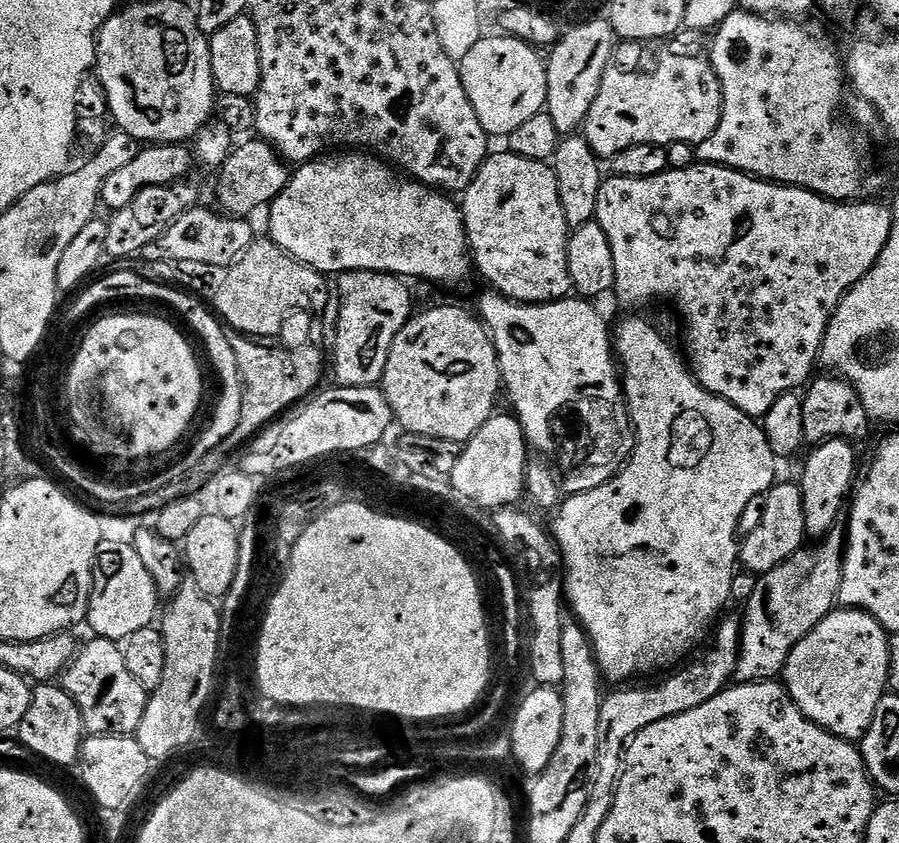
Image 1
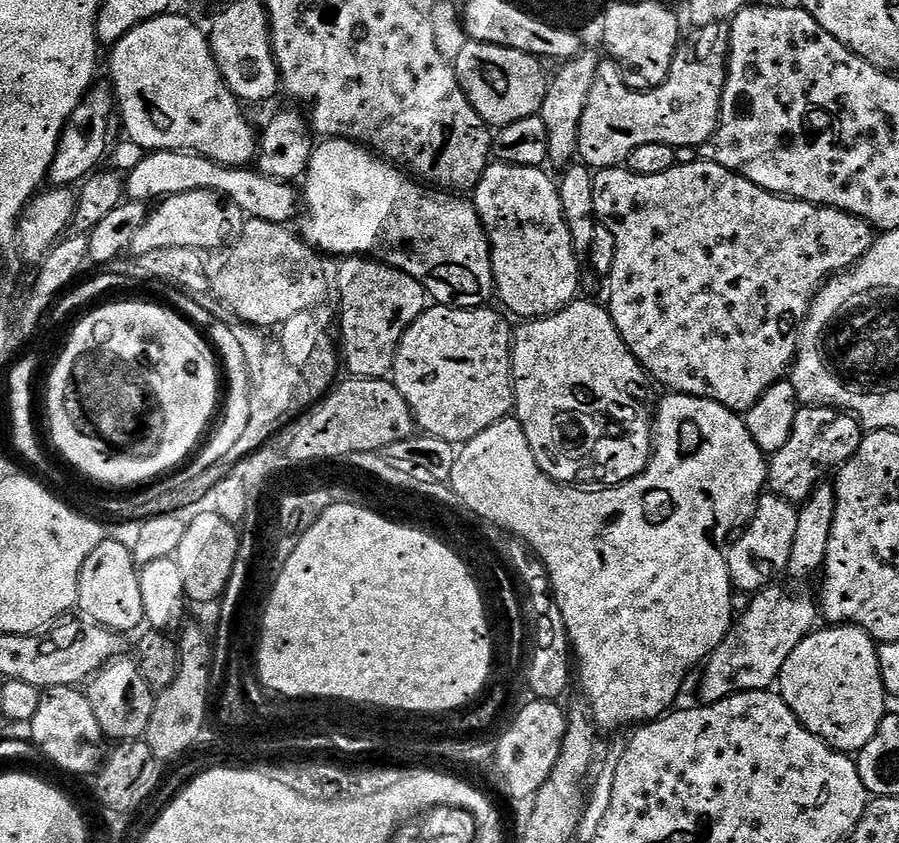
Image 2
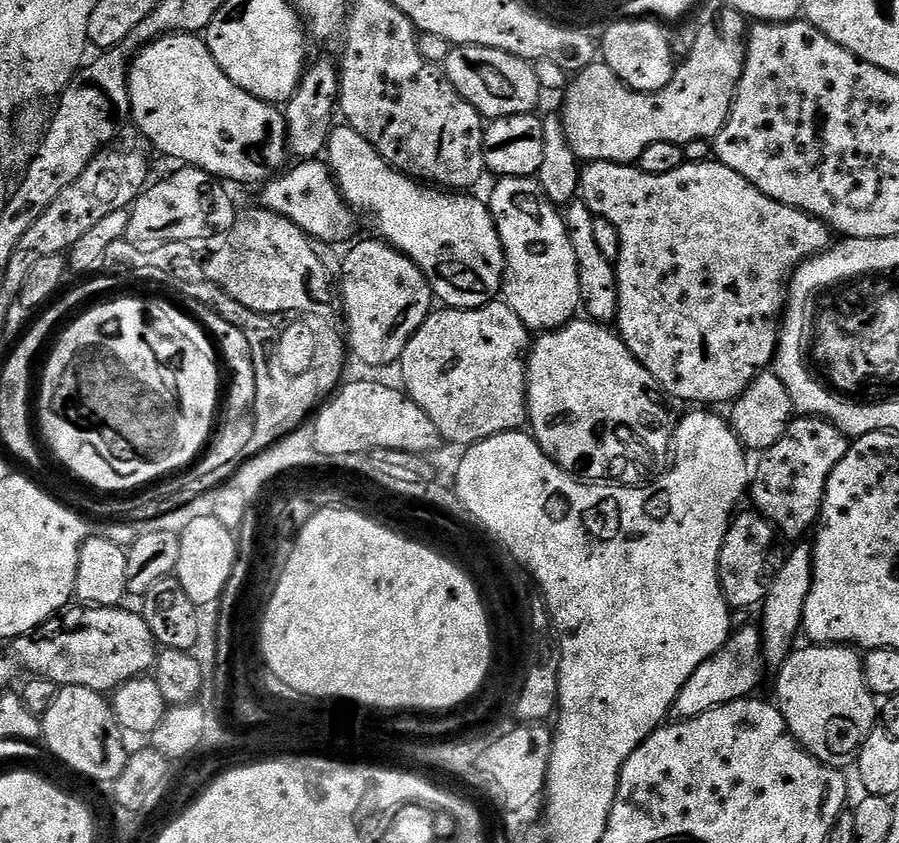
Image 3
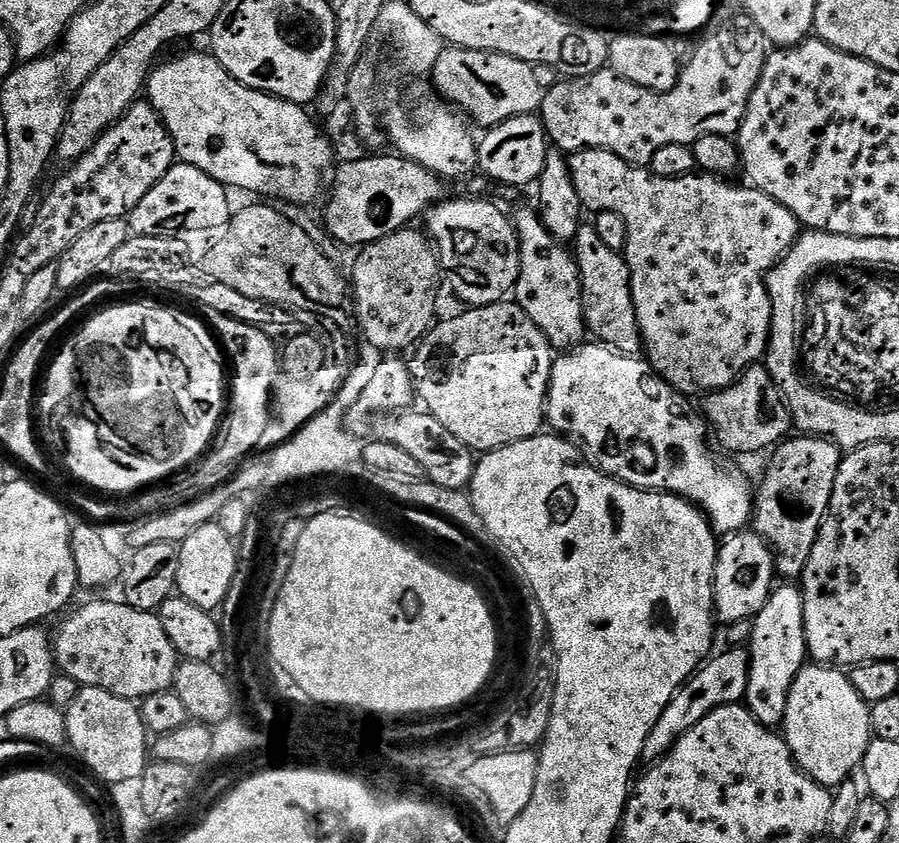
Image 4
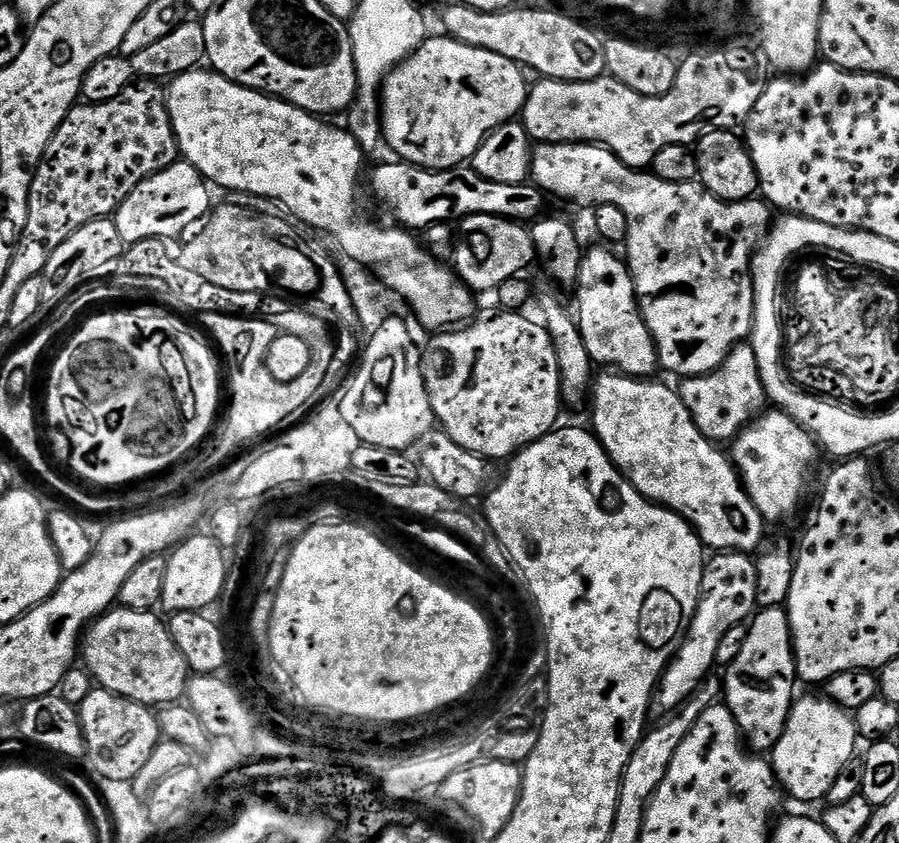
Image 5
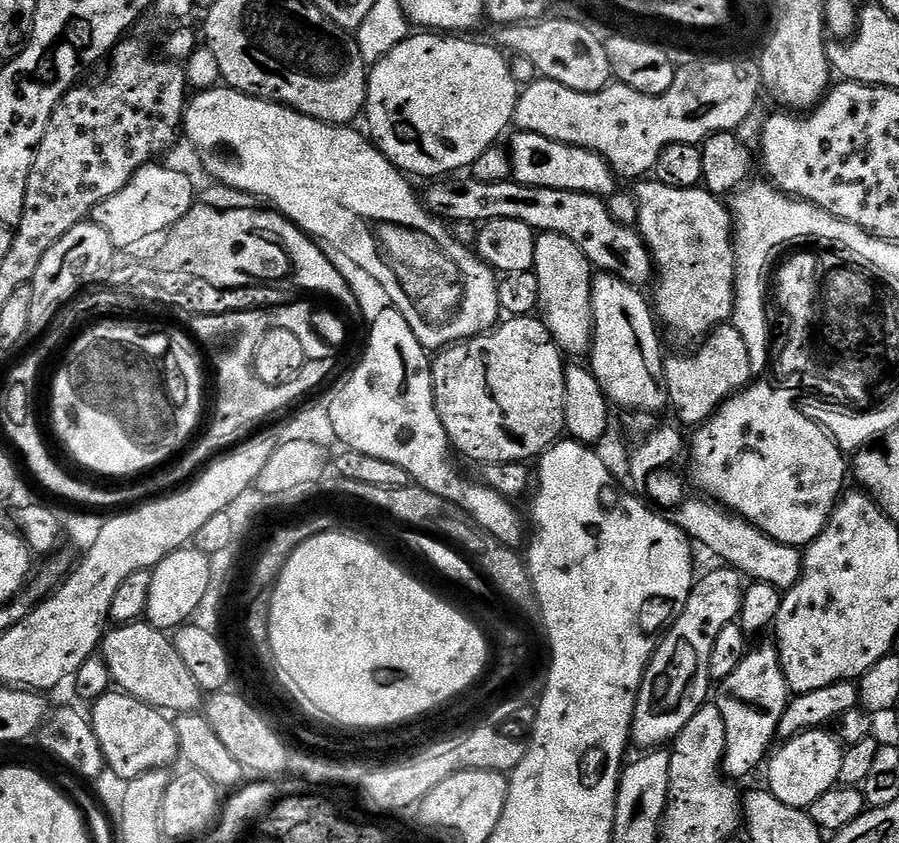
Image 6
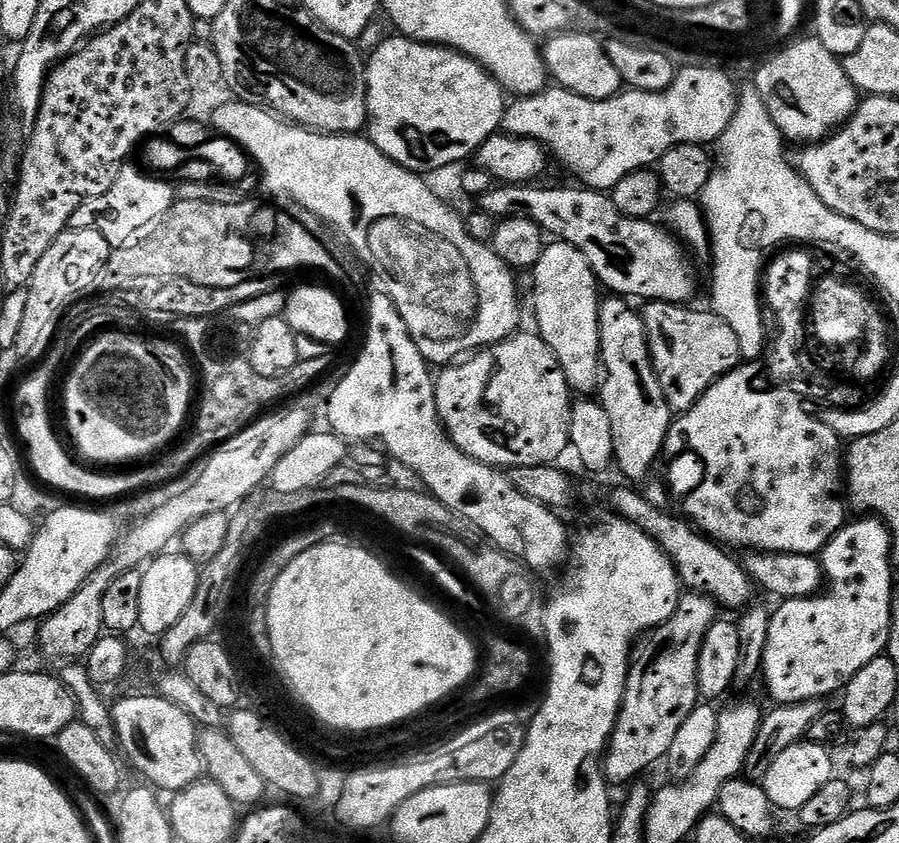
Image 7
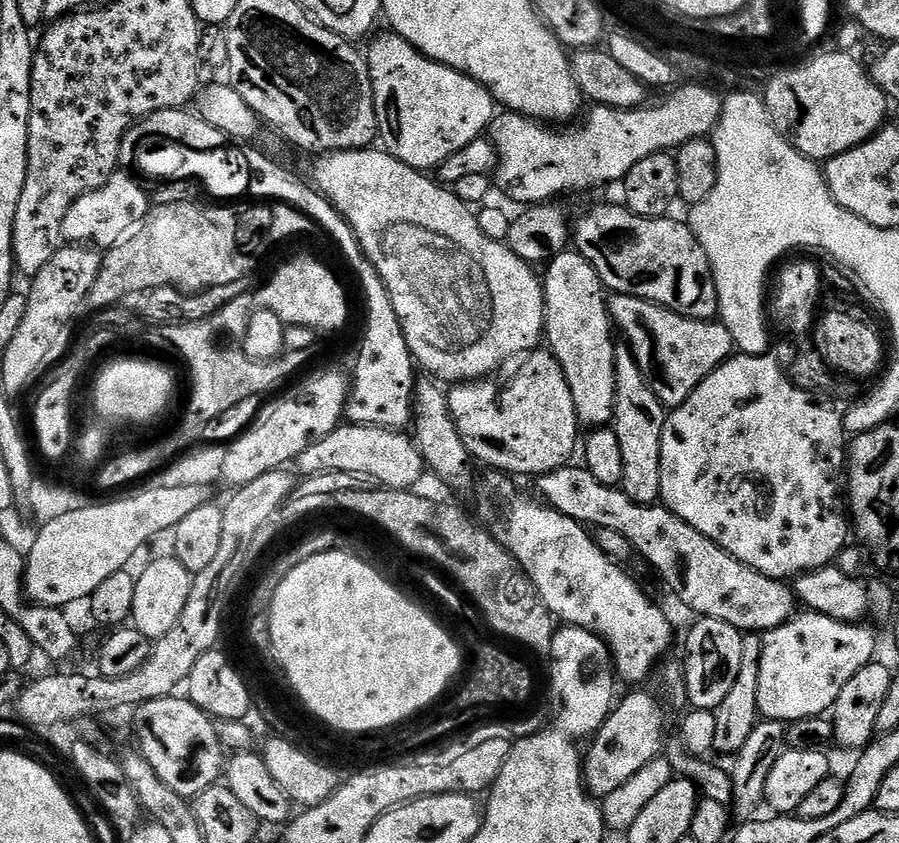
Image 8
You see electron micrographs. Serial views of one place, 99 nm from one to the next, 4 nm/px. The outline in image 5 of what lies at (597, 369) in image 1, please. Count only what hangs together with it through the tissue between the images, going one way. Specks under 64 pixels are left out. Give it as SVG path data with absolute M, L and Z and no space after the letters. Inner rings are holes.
M623 374L604 375L608 376L597 375L590 388L590 428L620 473L652 503L681 513L686 523L700 535L705 549L716 554L755 553L765 543L764 515L756 509L754 502L749 498L729 453L725 449L723 452L720 449L723 447L707 440L702 430L698 430L690 410L686 410L686 402L682 402L679 391L673 385L671 388L668 384L659 384L656 378L637 378Z

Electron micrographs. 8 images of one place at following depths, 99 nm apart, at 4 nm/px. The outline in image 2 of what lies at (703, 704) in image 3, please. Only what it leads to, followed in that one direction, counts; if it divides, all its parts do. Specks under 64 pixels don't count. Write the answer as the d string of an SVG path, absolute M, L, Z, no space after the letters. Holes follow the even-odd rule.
M769 586L755 593L748 601L748 608L739 613L738 620L744 624L768 624L761 632L740 636L739 627L732 627L728 637L714 650L703 665L704 677L700 680L700 696L704 704L716 704L737 692L763 692L779 681L786 658L794 654L798 642L802 642L817 627L818 604L815 599L800 592L787 592L780 586Z

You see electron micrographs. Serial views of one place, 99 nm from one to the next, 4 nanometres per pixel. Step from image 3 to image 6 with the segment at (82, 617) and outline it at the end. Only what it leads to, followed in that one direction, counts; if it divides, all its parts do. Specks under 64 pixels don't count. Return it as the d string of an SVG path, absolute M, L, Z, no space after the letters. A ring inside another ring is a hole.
M147 622L113 627L102 641L102 655L108 664L113 685L165 714L196 712L202 704L202 689L198 682L194 682L194 674L190 674L186 662L182 662L175 643L164 636L167 635L161 629Z

